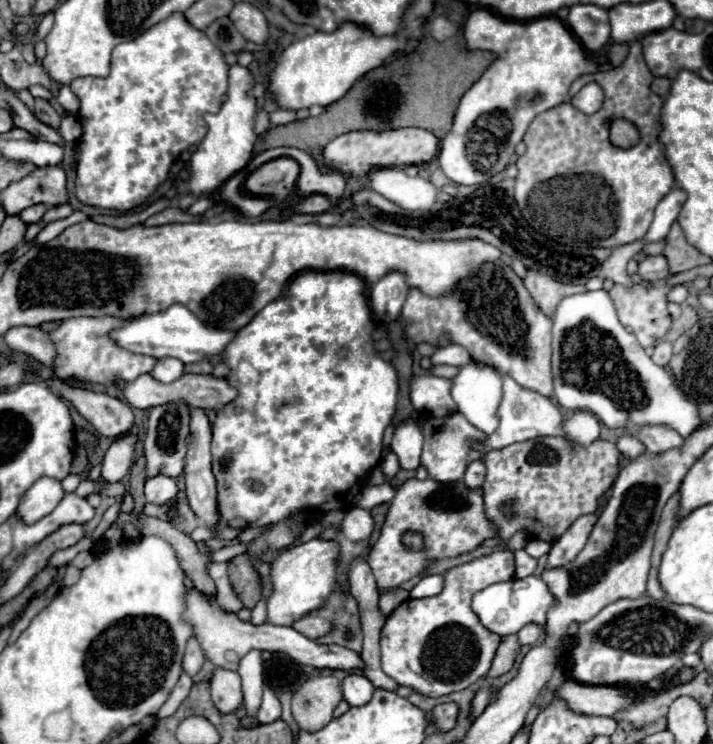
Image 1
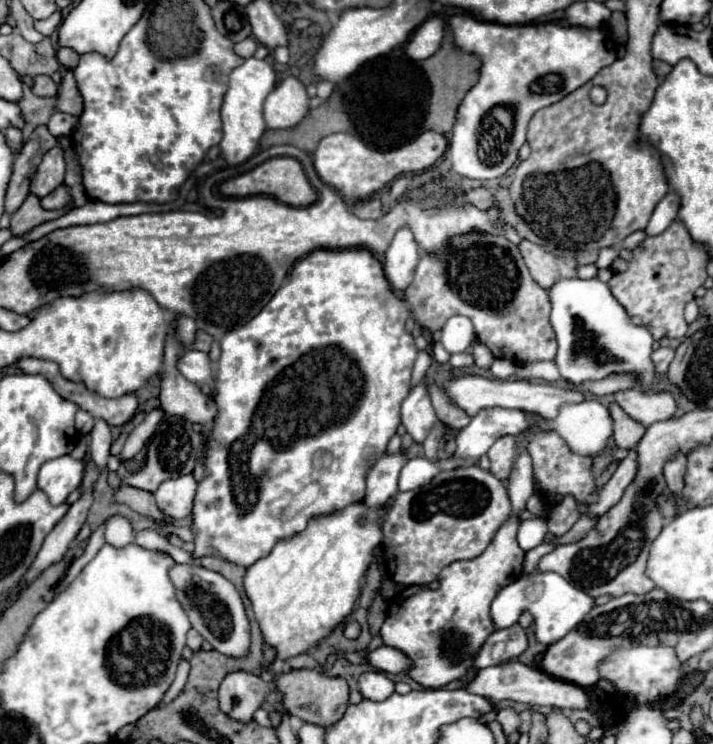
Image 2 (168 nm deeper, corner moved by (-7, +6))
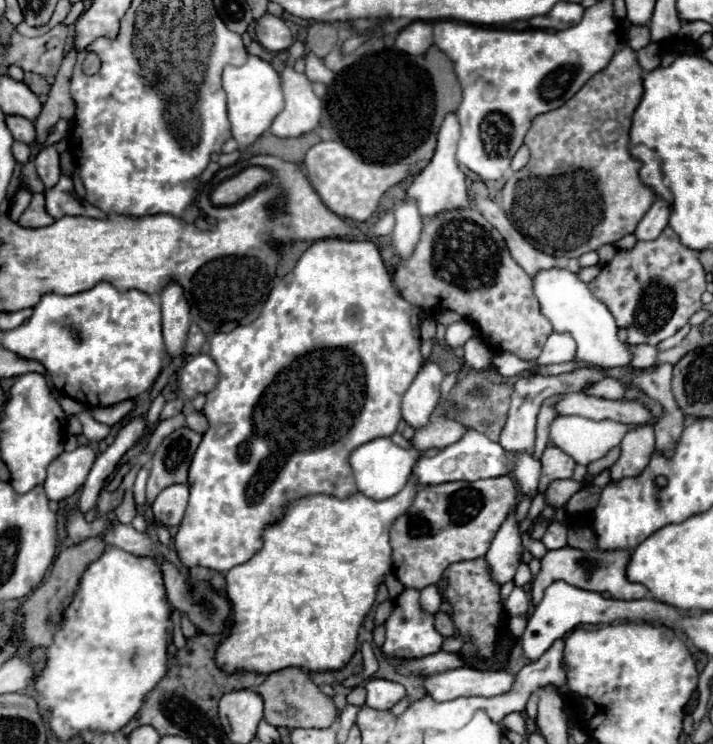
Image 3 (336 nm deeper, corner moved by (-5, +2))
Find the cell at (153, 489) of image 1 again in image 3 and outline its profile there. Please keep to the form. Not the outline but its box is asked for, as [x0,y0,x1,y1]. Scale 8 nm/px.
[151,484,189,526]

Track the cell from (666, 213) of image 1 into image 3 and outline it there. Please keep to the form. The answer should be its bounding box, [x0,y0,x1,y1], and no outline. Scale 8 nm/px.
[635,198,671,240]

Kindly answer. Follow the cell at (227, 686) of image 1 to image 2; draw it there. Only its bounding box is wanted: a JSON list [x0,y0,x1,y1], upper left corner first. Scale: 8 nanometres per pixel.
[219,672,269,722]

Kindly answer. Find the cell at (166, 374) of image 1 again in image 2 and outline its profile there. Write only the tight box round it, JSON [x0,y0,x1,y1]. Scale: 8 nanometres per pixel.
[177,350,215,386]

